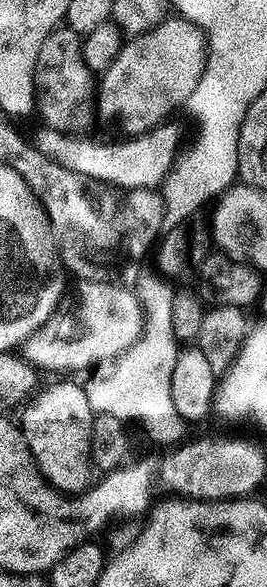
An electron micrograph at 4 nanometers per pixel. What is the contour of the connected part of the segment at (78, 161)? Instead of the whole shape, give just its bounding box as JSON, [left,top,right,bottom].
[50,121,183,189]

